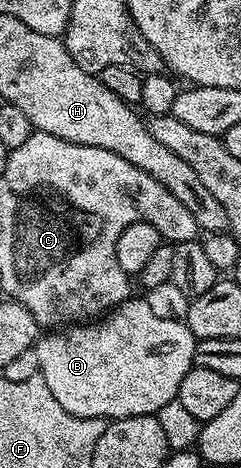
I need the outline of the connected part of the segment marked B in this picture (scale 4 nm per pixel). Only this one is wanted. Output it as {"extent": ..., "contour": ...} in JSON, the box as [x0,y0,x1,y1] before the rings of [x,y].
{"extent":[36,297,197,419],"contour":[[[130,297],[96,321],[85,321],[64,329],[42,334],[36,344],[39,374],[47,381],[51,397],[75,417],[92,419],[126,419],[136,415],[157,415],[168,402],[176,400],[183,377],[193,368],[197,340],[180,318],[164,319],[153,312],[149,303]]]}

